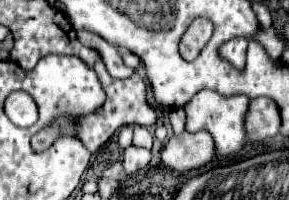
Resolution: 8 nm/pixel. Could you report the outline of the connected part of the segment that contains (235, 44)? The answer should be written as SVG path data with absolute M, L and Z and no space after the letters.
M236 37L228 43L224 43L220 47L220 53L224 59L228 59L234 67L242 67L244 65L244 59L246 59L246 41L242 37Z

